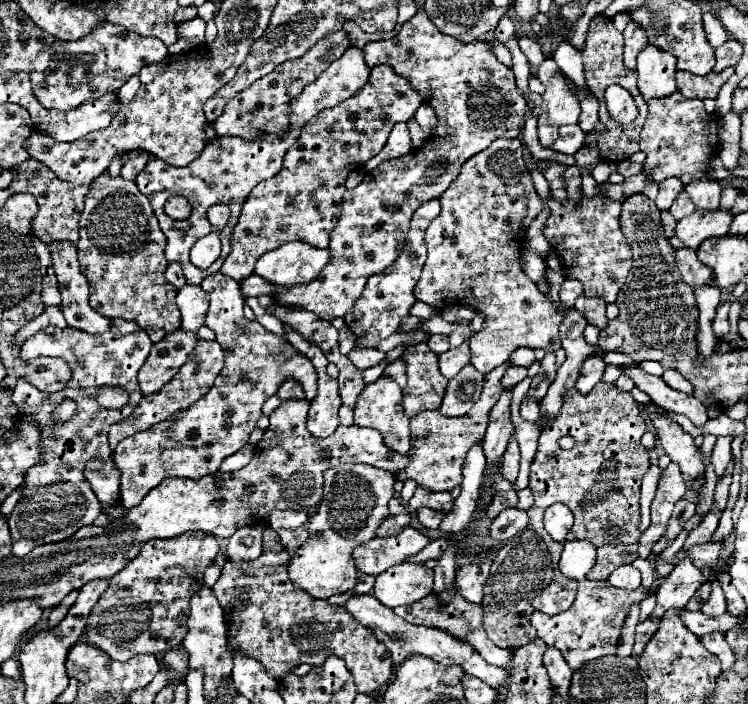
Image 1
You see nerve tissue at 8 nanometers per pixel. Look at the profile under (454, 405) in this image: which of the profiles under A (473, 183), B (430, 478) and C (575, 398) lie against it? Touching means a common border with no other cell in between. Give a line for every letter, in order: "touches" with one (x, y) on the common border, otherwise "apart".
A: touches (477, 369)
B: touches (470, 407)
C: apart

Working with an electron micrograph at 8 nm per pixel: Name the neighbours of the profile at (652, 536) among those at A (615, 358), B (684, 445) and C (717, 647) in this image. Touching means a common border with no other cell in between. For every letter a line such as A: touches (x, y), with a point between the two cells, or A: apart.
A: apart
B: touches (680, 470)
C: apart

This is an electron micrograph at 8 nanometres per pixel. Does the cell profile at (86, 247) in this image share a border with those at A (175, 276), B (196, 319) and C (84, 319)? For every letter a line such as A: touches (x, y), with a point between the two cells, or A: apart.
A: touches (167, 280)
B: touches (177, 310)
C: touches (88, 287)

